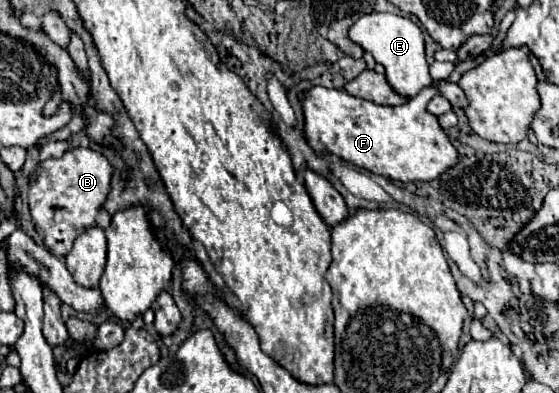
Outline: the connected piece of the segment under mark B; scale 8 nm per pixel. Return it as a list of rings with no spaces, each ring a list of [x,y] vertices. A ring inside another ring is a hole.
[[[72,149],[60,159],[48,159],[36,167],[36,177],[30,183],[30,213],[46,249],[54,257],[64,257],[74,239],[88,227],[94,227],[94,217],[100,211],[110,191],[112,167],[104,155],[92,149]]]

